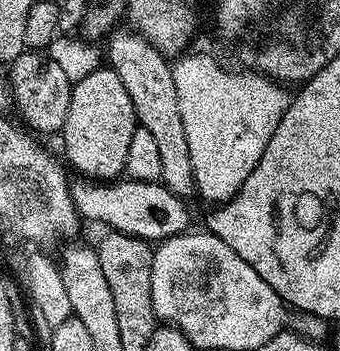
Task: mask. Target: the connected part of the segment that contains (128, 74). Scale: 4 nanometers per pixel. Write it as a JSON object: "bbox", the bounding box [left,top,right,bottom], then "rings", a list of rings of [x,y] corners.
{"bbox":[103,26,195,197],"rings":[[[128,26],[118,27],[107,37],[109,45],[103,48],[107,67],[119,74],[119,82],[131,97],[131,106],[137,115],[137,123],[153,135],[160,155],[160,183],[176,196],[192,197],[195,192],[191,170],[191,150],[187,150],[187,133],[183,130],[183,117],[179,114],[179,94],[175,94],[173,65],[151,42],[147,42]]]}

